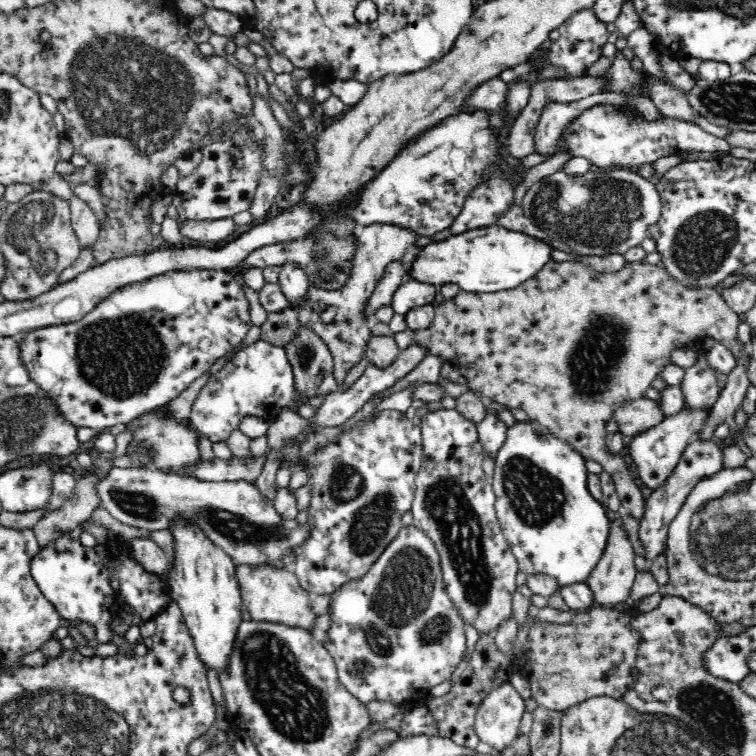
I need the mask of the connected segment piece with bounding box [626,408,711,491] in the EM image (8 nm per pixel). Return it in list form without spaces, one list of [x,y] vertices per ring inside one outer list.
[[[683,408],[678,414],[665,417],[660,424],[631,437],[631,441],[626,447],[628,447],[629,454],[638,468],[640,478],[652,491],[662,486],[665,480],[672,474],[682,453],[689,445],[688,438],[701,429],[704,421],[708,418],[710,409],[698,408],[698,410],[691,410],[691,408]]]

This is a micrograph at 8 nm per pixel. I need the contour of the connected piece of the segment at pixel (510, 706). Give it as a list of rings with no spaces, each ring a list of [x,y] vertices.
[[[510,681],[493,688],[478,707],[475,732],[495,753],[503,751],[520,736],[525,700]]]

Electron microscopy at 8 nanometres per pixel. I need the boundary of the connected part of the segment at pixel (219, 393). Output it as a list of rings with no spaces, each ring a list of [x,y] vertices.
[[[259,340],[238,351],[221,370],[209,377],[191,406],[190,418],[198,432],[212,443],[226,441],[231,430],[239,428],[244,415],[256,415],[270,422],[283,408],[298,412],[302,404],[308,404],[310,398],[297,394],[294,384],[294,371],[283,347]]]

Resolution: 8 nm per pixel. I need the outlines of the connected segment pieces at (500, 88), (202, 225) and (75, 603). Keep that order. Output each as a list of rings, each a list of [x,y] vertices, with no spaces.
[[[499,76],[491,78],[483,82],[480,86],[477,86],[462,110],[486,110],[497,112],[505,101],[507,90],[507,83]]]
[[[232,218],[218,220],[190,219],[186,224],[179,226],[180,233],[190,235],[197,244],[218,246],[232,241],[234,234]]]
[[[65,532],[51,545],[40,547],[30,567],[41,593],[53,603],[62,619],[85,622],[93,628],[94,637],[100,644],[112,640],[114,633],[110,630],[110,620],[122,608],[110,585],[110,570],[102,565],[94,547],[82,545],[80,540],[72,538],[70,532]]]

